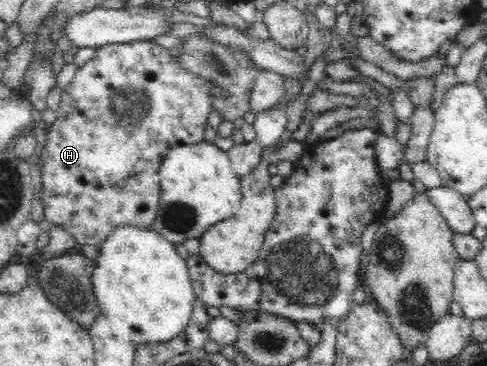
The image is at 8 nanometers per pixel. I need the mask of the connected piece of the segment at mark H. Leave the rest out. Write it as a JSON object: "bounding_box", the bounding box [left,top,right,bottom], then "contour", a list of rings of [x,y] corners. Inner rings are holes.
{"bounding_box":[40,41,212,247],"contour":[[[136,41],[132,43],[108,44],[96,49],[92,59],[84,62],[82,69],[76,71],[72,81],[64,88],[60,99],[60,108],[55,111],[56,121],[47,133],[45,146],[40,155],[41,184],[43,185],[42,201],[45,219],[54,225],[59,225],[74,237],[81,246],[92,245],[100,247],[108,238],[110,231],[120,223],[130,223],[136,227],[150,227],[154,223],[160,201],[160,164],[165,156],[170,155],[174,149],[204,139],[204,130],[208,125],[208,115],[212,108],[212,89],[210,82],[188,73],[180,64],[179,58],[171,49],[161,47],[152,41]]]}

